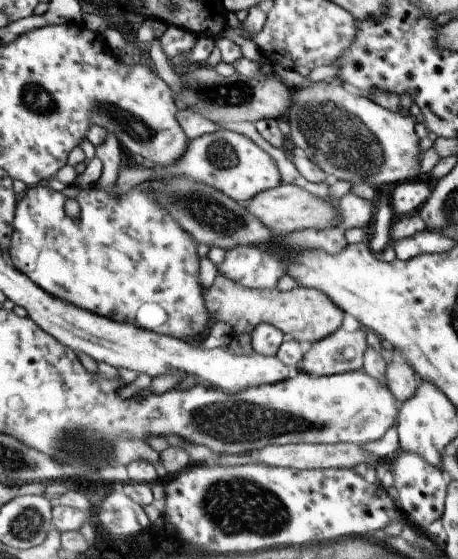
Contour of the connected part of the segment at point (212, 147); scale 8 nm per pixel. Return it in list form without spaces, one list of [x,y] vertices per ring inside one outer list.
[[[231,130],[217,131],[211,135],[201,135],[199,139],[190,139],[185,153],[177,163],[163,167],[162,177],[187,177],[215,187],[235,201],[247,203],[257,193],[281,185],[281,175],[277,163],[265,149],[259,147],[249,137]]]

